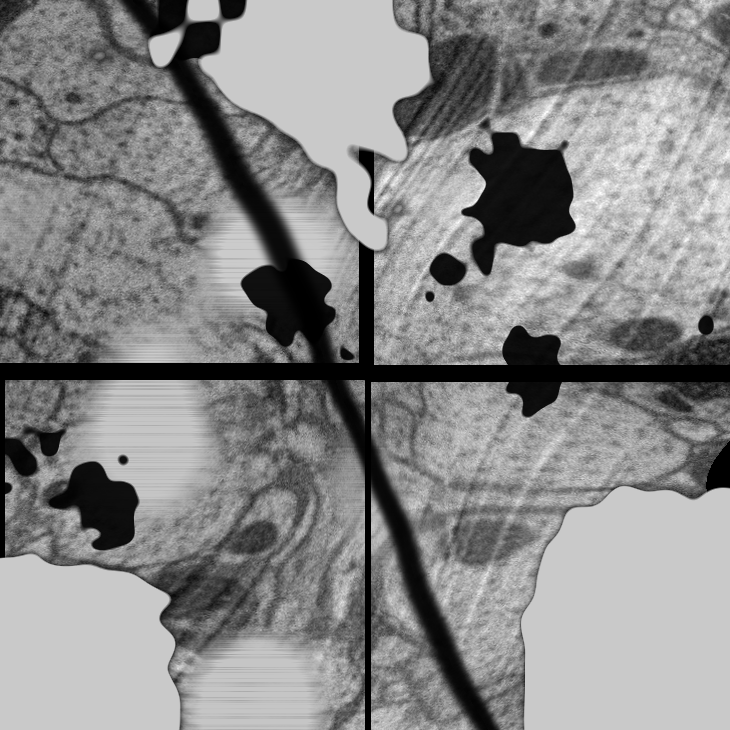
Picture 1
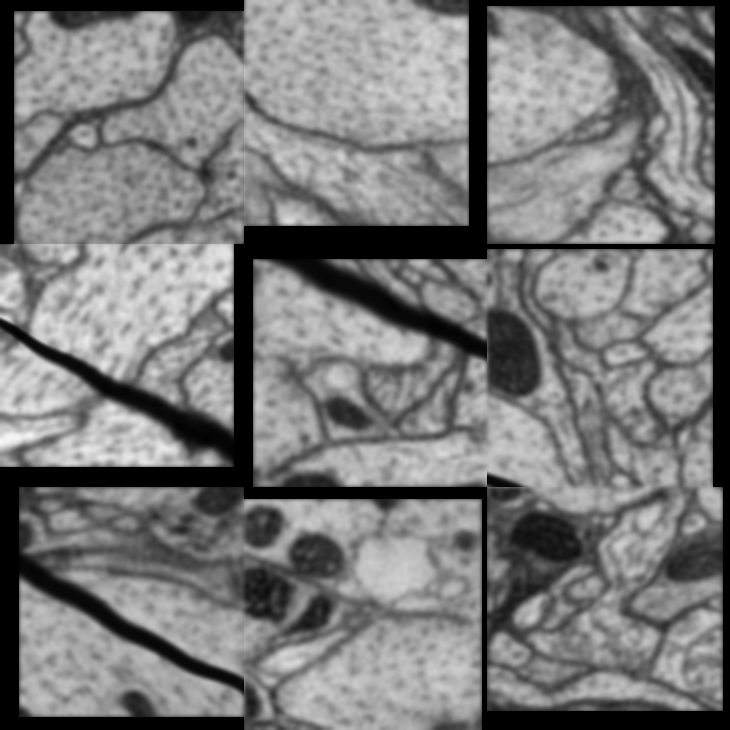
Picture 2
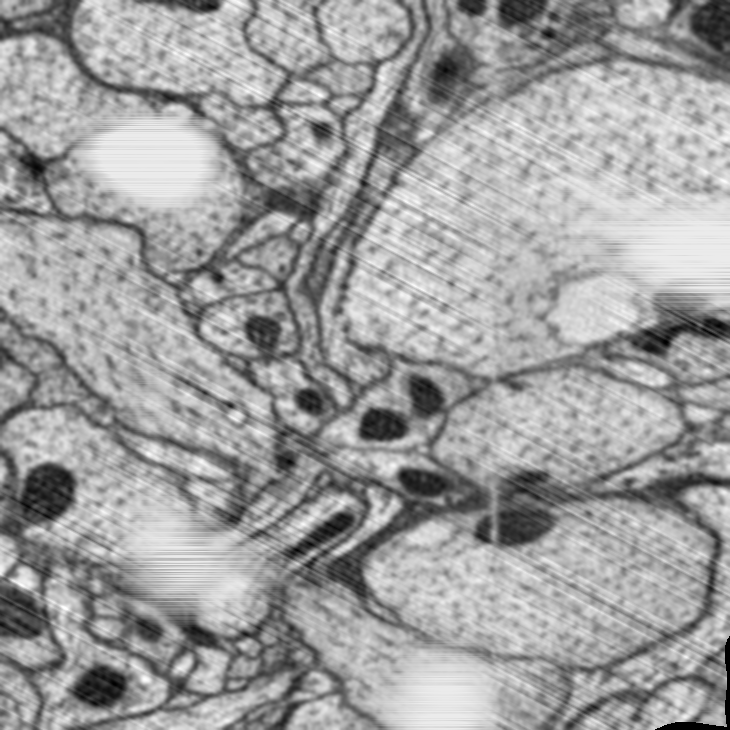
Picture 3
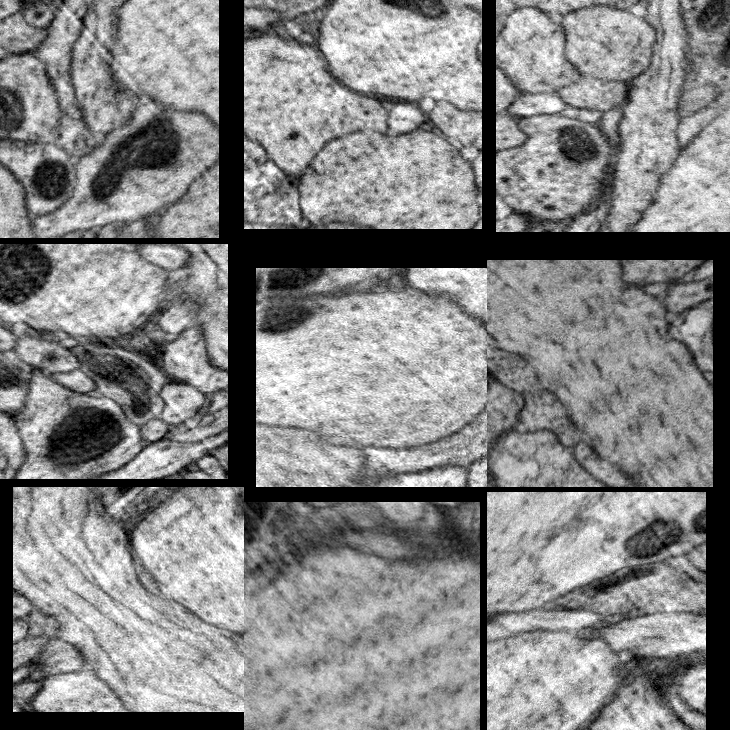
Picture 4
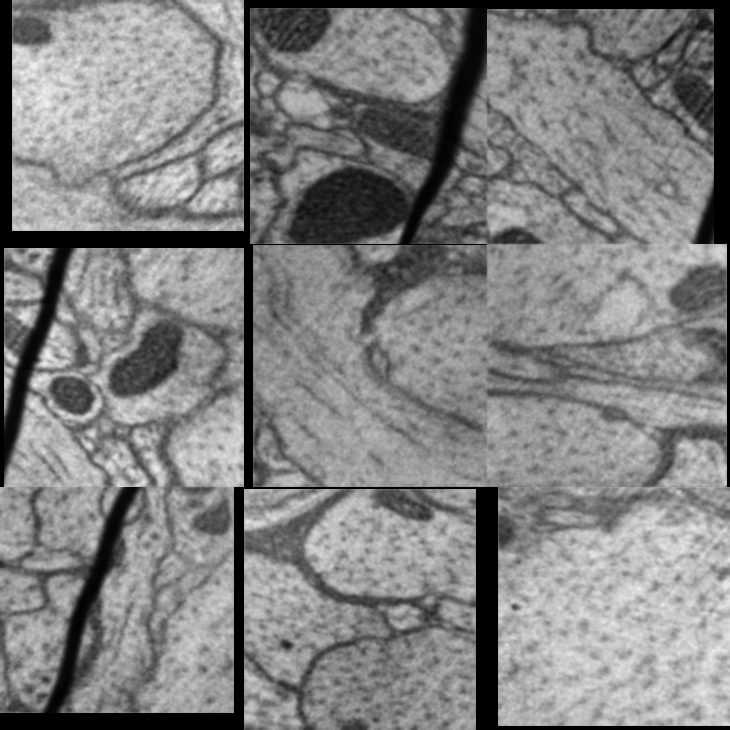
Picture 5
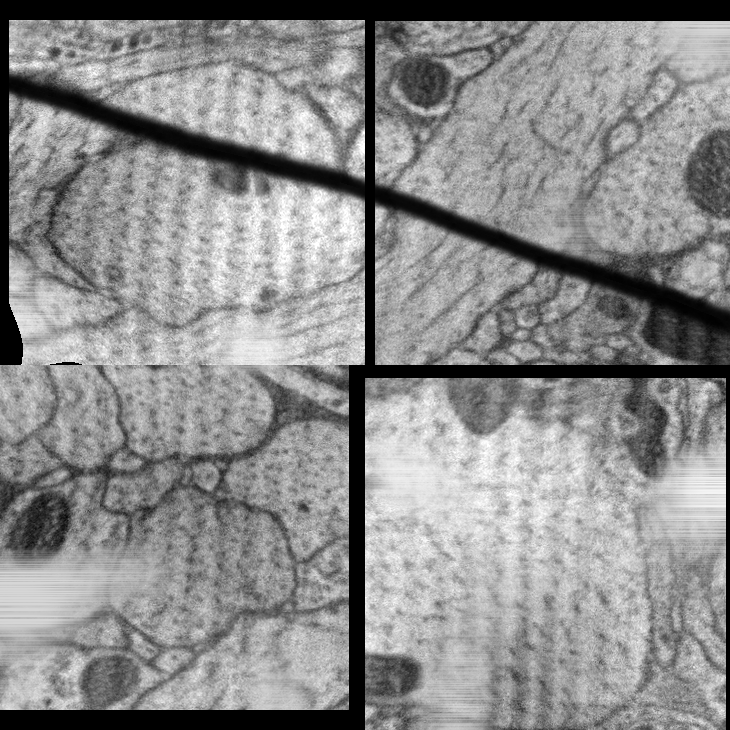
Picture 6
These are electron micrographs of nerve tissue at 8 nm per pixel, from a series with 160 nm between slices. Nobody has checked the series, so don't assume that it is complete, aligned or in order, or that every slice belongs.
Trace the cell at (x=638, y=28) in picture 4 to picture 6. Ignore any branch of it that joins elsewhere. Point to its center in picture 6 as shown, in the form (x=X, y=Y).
(x=11, y=398)

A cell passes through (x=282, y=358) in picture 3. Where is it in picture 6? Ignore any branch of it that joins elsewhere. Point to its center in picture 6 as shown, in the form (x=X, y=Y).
(x=425, y=85)

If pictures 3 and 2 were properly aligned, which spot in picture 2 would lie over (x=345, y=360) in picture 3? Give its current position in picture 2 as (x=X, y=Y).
(x=414, y=359)

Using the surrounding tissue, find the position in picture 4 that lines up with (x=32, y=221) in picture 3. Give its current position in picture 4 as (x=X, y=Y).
(x=279, y=221)

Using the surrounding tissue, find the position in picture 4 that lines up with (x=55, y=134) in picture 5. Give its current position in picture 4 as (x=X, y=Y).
(x=305, y=409)

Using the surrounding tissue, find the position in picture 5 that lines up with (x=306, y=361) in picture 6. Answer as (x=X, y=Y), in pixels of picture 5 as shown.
(x=421, y=481)

